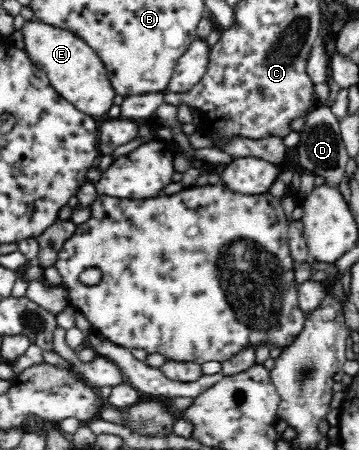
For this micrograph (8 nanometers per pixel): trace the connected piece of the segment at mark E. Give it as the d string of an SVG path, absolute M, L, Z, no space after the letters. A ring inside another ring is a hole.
M35 17L25 21L20 30L25 44L23 51L35 67L46 73L52 87L59 94L83 113L94 117L108 113L115 92L107 78L103 60L83 39L65 27L51 26Z

